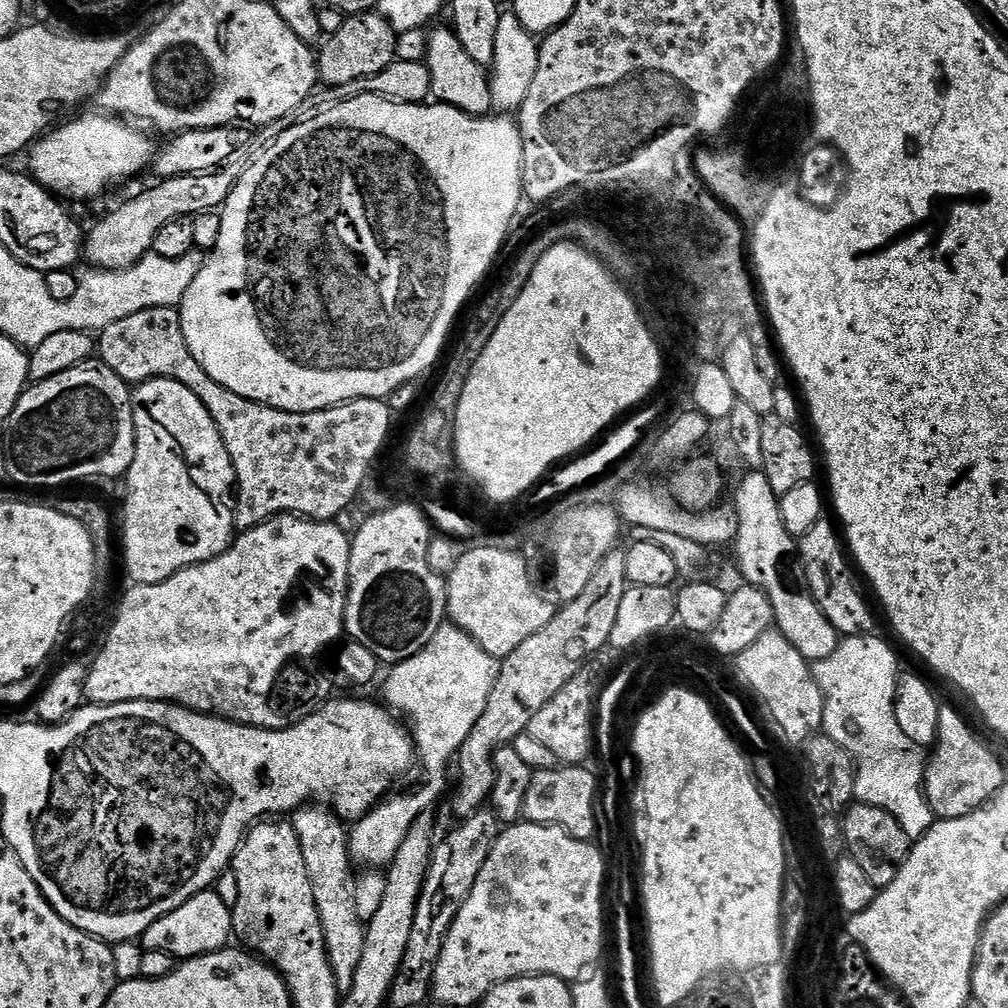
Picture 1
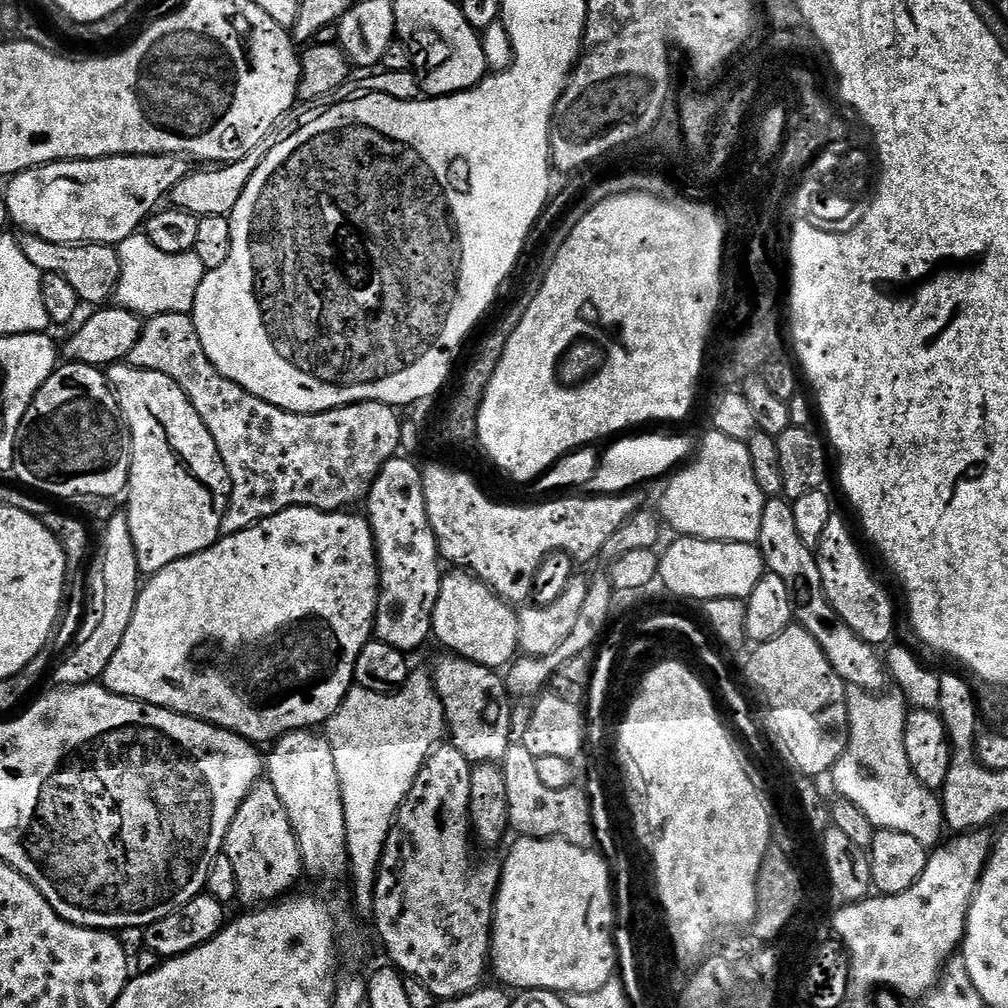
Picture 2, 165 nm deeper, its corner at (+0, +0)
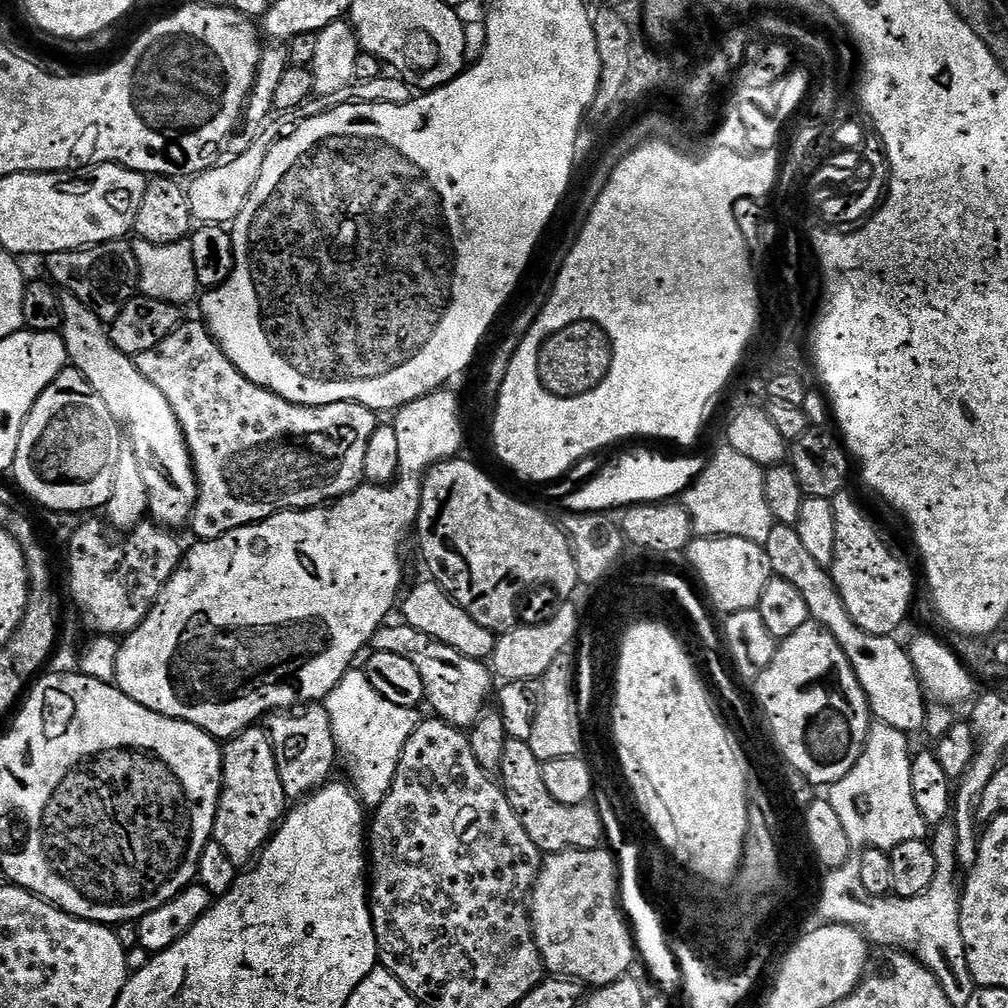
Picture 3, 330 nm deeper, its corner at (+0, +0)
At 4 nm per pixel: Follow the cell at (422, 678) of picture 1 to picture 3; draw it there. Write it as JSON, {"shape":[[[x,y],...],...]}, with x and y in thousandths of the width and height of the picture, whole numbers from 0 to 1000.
{"shape":[[[347,665],[335,677],[335,681],[323,691],[325,711],[334,743],[345,754],[350,754],[345,766],[349,769],[348,781],[362,803],[372,804],[383,792],[397,755],[399,744],[405,735],[406,723],[393,722],[389,714],[397,718],[410,717],[408,705],[380,694],[369,683],[369,678],[353,665]]]}

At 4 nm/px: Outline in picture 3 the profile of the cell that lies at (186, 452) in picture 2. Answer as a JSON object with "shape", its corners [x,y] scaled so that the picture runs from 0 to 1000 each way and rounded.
{"shape":[[[66,292],[61,293],[60,303],[63,313],[62,332],[70,364],[78,367],[85,379],[93,383],[97,395],[105,399],[109,411],[113,411],[129,436],[130,447],[135,449],[137,462],[141,462],[141,471],[149,485],[150,515],[171,526],[178,525],[178,520],[186,521],[198,492],[198,480],[194,465],[190,463],[183,427],[169,399],[165,399],[165,391],[137,367],[132,354],[121,351],[111,342],[104,318],[96,315],[94,308]]]}

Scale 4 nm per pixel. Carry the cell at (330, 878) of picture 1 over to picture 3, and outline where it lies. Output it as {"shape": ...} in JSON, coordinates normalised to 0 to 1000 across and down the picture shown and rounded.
{"shape":[[[306,700],[301,703],[299,710],[290,710],[294,708],[274,708],[265,715],[265,725],[268,727],[270,743],[276,756],[276,768],[280,772],[283,791],[305,792],[313,785],[314,782],[320,782],[322,778],[330,773],[329,761],[335,754],[335,743],[333,733],[329,727],[329,717],[325,711],[324,701]]]}

